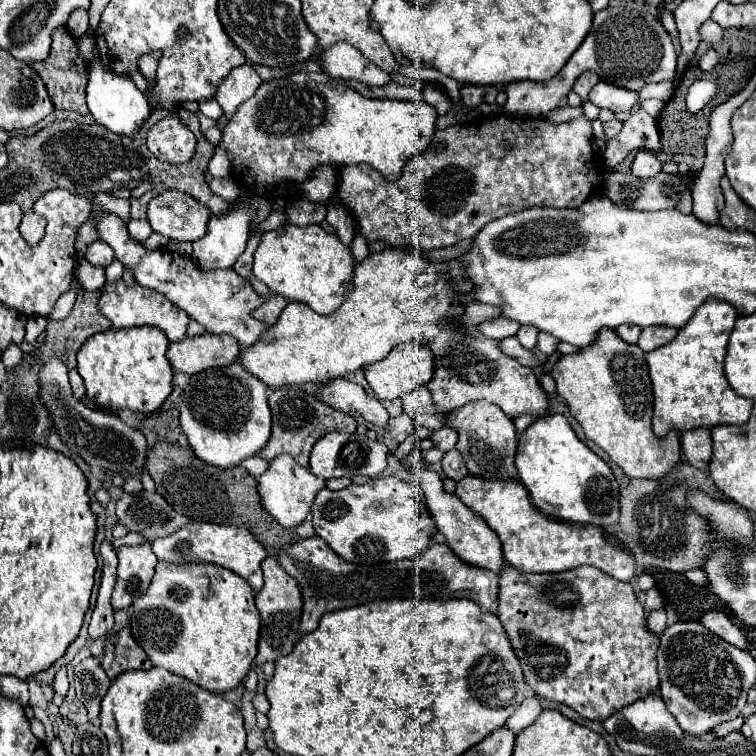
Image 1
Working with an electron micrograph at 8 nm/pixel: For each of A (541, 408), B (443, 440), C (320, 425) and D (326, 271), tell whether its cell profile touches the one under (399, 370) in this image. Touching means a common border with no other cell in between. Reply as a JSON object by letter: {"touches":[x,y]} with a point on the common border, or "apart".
{"A":{"touches":[409,342]},"B":"apart","C":"apart","D":"apart"}

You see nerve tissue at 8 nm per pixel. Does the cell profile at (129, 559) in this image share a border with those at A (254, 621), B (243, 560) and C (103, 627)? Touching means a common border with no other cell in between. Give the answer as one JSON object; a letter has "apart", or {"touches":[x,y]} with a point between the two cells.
{"A":{"touches":[148,585]},"B":{"touches":[153,552]},"C":{"touches":[115,578]}}

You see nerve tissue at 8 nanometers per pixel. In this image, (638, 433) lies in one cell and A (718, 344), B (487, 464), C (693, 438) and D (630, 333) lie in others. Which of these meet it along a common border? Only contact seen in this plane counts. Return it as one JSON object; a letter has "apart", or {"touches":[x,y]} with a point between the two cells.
{"A":{"touches":[653,402]},"B":"apart","C":{"touches":[680,445]},"D":{"touches":[622,339]}}

